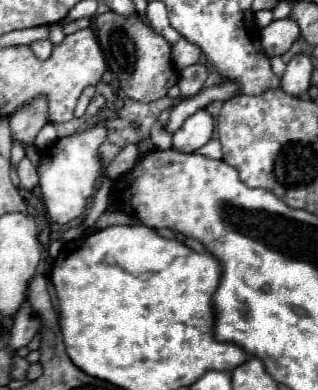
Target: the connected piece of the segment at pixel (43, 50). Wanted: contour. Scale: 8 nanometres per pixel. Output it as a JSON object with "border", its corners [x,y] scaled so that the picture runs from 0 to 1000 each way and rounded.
{"border":[[[142,100],[142,105],[110,105],[110,110],[91,115],[91,121],[97,121],[97,131],[104,131],[123,151],[148,151],[148,146],[160,141],[160,126],[167,126],[167,115],[160,115],[154,100]]]}

